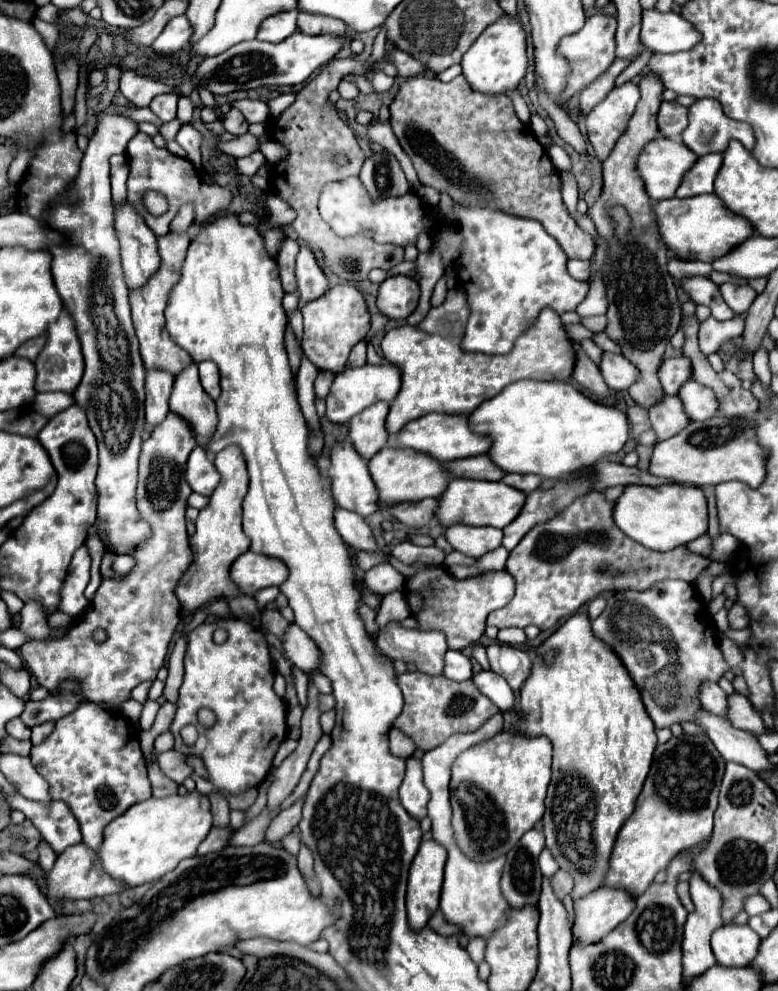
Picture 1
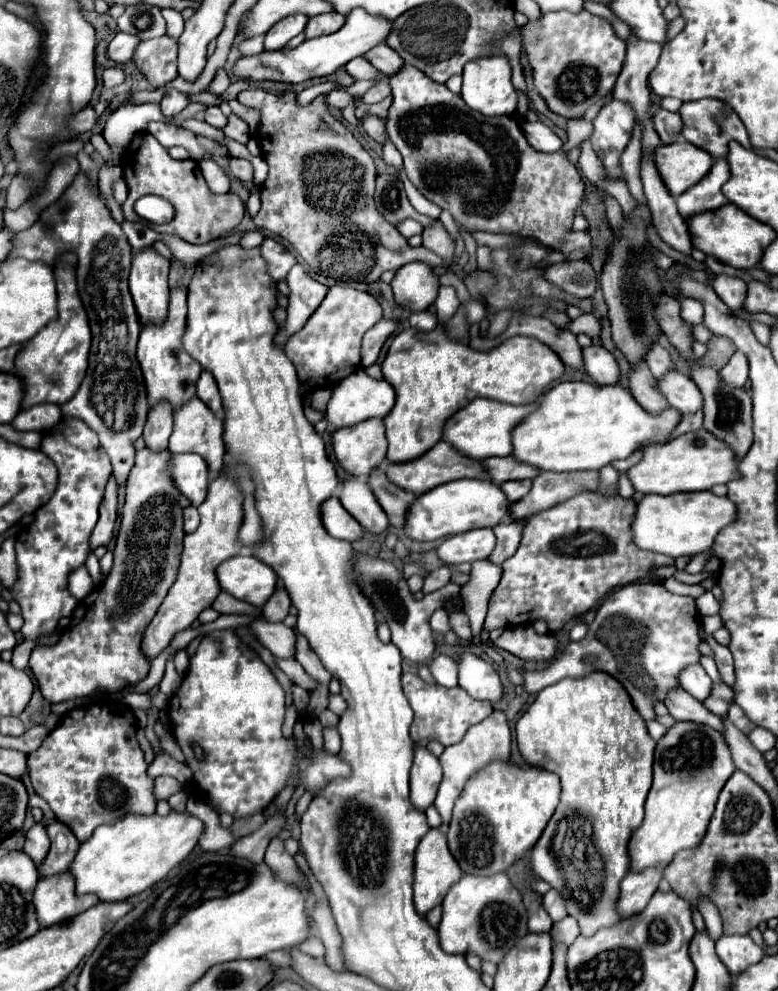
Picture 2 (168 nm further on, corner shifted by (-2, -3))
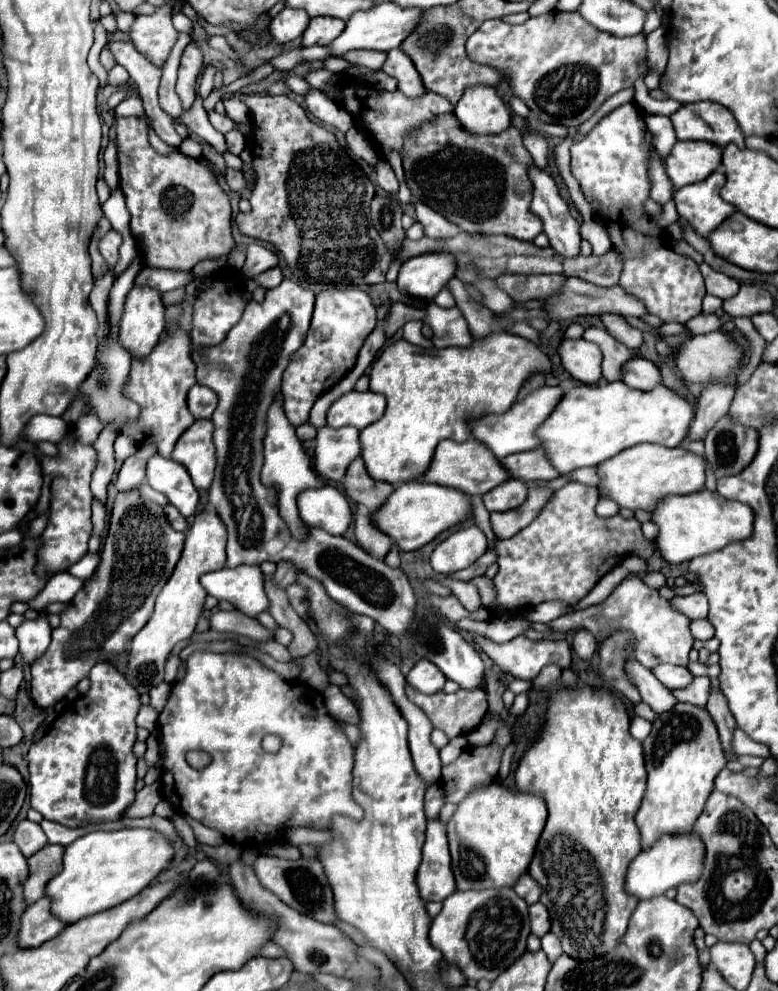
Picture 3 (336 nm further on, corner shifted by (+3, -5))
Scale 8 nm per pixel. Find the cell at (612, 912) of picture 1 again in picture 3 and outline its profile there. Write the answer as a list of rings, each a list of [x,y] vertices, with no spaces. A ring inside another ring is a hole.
[[[688,831],[688,835],[662,835],[652,847],[642,849],[630,863],[626,891],[638,899],[652,899],[680,883],[696,883],[700,871],[704,871],[704,843],[698,835],[692,835],[692,831]]]

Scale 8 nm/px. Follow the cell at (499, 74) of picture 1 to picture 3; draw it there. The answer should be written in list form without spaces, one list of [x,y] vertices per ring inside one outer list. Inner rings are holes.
[[[478,85],[466,89],[454,115],[474,135],[498,135],[510,127],[510,107],[506,107],[494,87]]]

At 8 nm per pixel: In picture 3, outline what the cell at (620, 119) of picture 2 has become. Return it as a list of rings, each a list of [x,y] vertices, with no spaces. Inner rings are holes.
[[[634,103],[620,105],[596,123],[582,141],[572,145],[570,171],[580,185],[584,199],[598,205],[598,219],[608,231],[614,251],[622,259],[620,287],[640,299],[646,311],[660,317],[664,323],[686,323],[702,311],[702,299],[706,295],[704,279],[696,261],[678,255],[664,245],[660,239],[664,229],[658,227],[644,209],[644,201],[652,187],[648,179],[650,149],[644,137],[646,123],[638,107]]]

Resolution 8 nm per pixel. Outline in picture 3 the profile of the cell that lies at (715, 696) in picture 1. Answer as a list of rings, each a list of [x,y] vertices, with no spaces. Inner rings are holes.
[[[658,665],[652,671],[656,675],[656,679],[660,679],[660,683],[664,683],[668,689],[684,689],[688,687],[688,683],[694,679],[692,673],[686,667],[678,667],[678,665]]]

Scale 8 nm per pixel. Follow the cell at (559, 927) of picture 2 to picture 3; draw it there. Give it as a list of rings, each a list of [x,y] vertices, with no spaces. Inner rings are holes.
[[[546,933],[542,937],[542,951],[548,955],[550,963],[554,963],[560,955],[562,955],[562,947],[560,947],[560,939],[554,933]]]

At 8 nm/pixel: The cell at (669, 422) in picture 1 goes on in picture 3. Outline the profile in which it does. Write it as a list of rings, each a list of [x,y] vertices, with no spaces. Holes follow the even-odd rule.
[[[602,327],[586,329],[584,339],[592,341],[600,347],[600,351],[604,355],[604,359],[602,359],[604,379],[606,381],[620,381],[620,369],[634,353],[628,347],[624,347],[620,341],[616,341],[612,335],[608,335],[608,331],[604,331]]]

